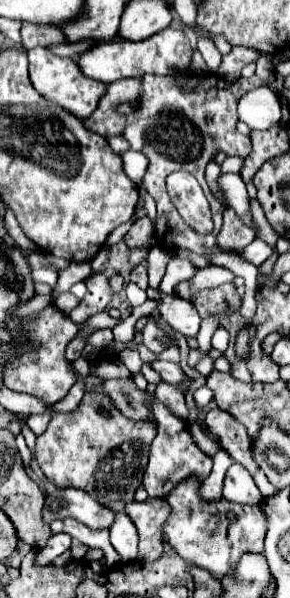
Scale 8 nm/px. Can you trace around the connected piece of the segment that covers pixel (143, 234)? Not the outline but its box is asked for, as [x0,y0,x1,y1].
[125,216,153,248]

